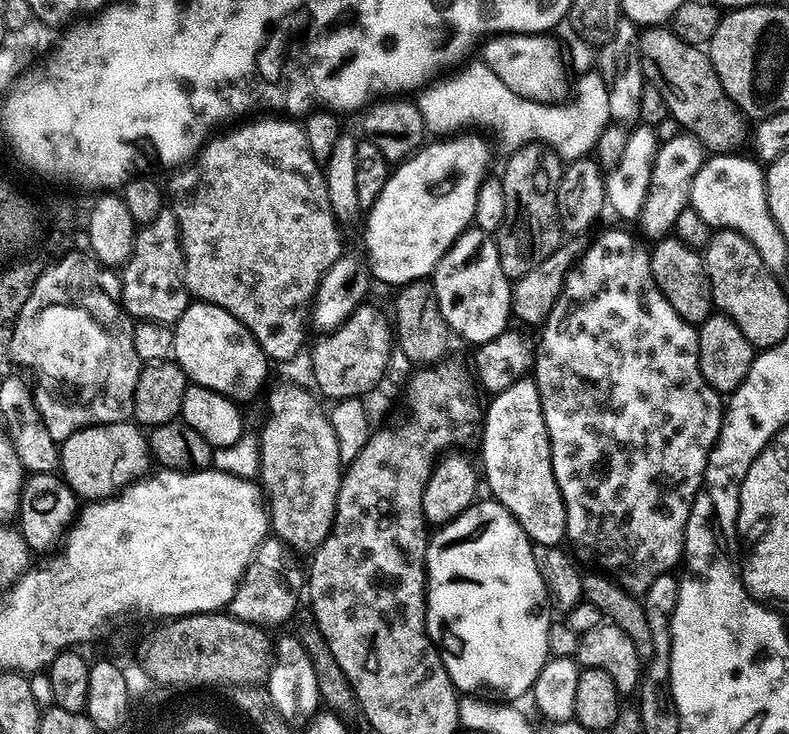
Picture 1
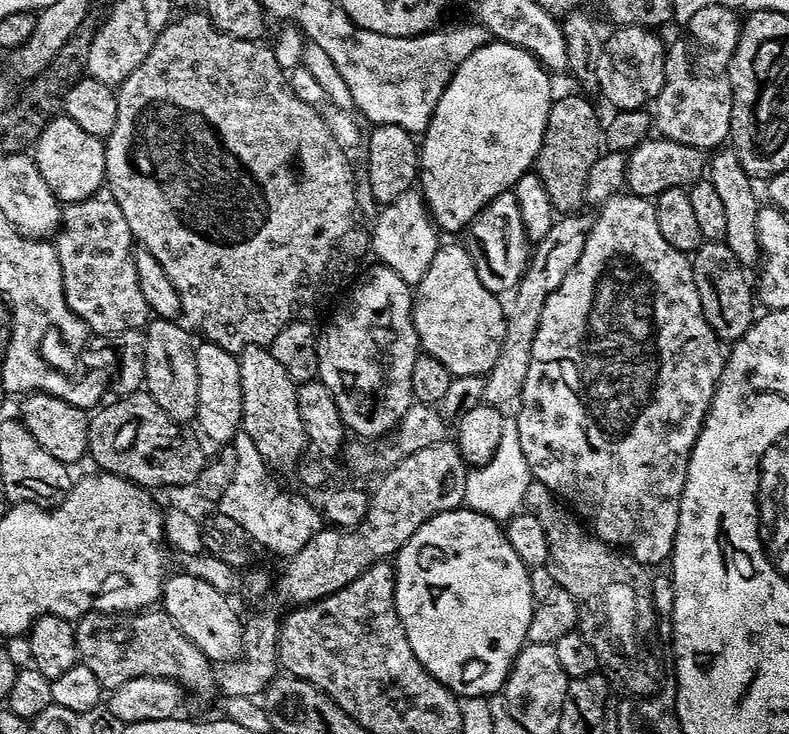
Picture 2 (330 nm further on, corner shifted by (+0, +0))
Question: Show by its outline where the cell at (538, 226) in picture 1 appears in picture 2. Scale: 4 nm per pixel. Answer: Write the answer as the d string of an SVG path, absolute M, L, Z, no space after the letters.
M564 96L553 99L550 114L546 118L546 134L544 145L538 154L534 171L542 178L542 186L546 186L546 194L550 194L553 209L560 214L571 214L585 203L587 175L590 168L602 153L602 120L596 117L596 108L584 96Z

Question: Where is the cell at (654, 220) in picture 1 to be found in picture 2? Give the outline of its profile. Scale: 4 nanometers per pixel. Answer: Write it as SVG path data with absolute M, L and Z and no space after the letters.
M721 4L706 6L688 20L684 36L667 45L664 85L654 101L654 128L663 139L705 150L719 149L729 139L732 87L728 67L741 25L734 13Z

